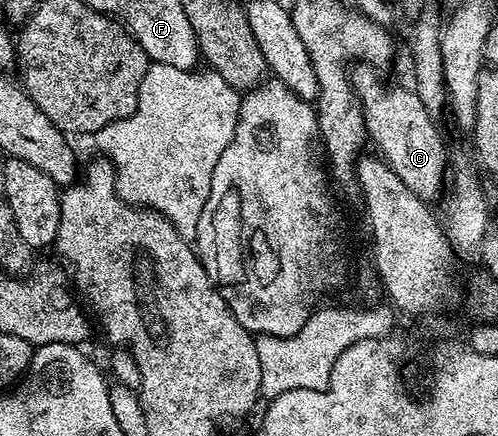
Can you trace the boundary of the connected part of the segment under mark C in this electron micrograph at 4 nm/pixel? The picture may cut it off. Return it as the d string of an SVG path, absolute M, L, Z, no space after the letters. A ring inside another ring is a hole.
M357 63L350 72L352 88L357 94L361 106L364 107L364 122L367 135L372 138L378 146L379 155L384 159L400 180L419 199L427 202L434 202L442 190L444 174L446 172L446 146L442 136L435 124L435 117L429 113L422 100L413 89L400 86L388 86L382 83L381 74L377 67L368 63Z

